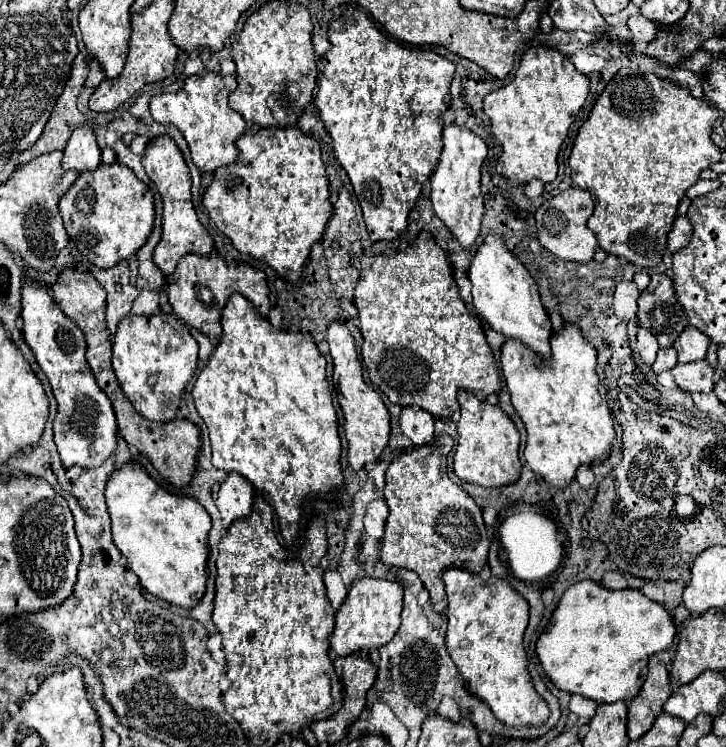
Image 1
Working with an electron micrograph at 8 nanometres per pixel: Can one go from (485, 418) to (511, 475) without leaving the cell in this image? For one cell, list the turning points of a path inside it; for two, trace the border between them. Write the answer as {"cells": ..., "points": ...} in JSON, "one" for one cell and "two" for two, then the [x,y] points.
{"cells":"one","points":[[503,447]]}

